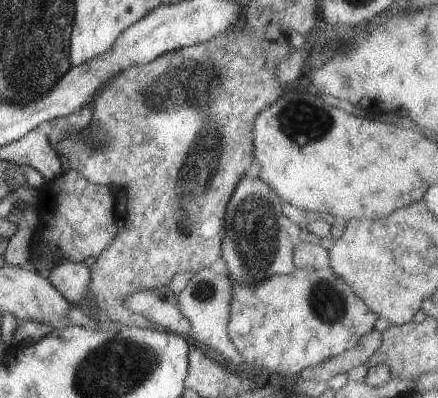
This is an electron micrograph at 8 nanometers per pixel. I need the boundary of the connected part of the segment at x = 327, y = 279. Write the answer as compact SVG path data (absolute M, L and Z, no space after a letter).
M329 266L323 269L296 268L292 274L275 275L259 285L247 285L231 277L229 279L233 284L227 322L229 339L250 366L269 369L282 376L296 378L304 368L350 350L364 334L373 329L378 318Z

